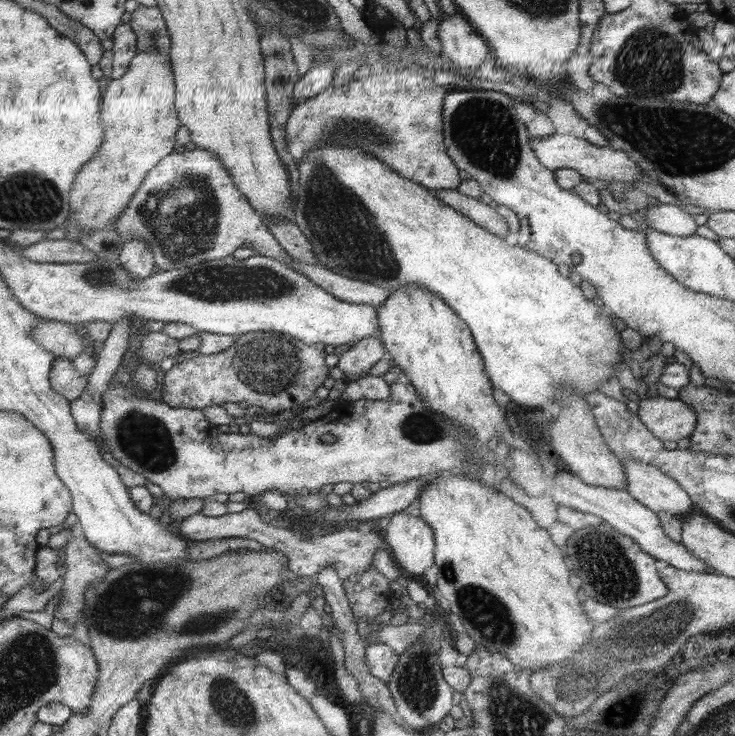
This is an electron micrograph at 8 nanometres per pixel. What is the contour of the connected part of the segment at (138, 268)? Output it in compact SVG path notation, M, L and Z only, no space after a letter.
M137 237L122 244L117 261L133 280L143 280L155 271L151 249L146 246L147 243Z

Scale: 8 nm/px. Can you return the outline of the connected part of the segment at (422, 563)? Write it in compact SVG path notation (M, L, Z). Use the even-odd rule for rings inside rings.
M395 512L382 531L381 540L396 566L408 578L421 576L433 562L434 533L426 521L417 516Z

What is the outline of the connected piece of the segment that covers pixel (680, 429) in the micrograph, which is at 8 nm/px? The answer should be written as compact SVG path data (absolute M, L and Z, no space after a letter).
M634 397L638 404L636 416L659 440L677 442L688 438L698 423L698 414L685 401L654 397Z

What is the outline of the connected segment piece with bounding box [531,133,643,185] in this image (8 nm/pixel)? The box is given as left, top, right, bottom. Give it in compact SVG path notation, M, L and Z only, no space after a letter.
M554 133L551 136L535 137L531 140L531 149L534 150L534 155L538 157L538 161L546 169L553 172L563 168L574 169L583 181L598 185L606 185L611 181L630 185L643 177L643 172L639 166L635 165L635 162L631 161L631 158L623 152L609 146L598 148L589 145L585 138L573 137L571 134Z

